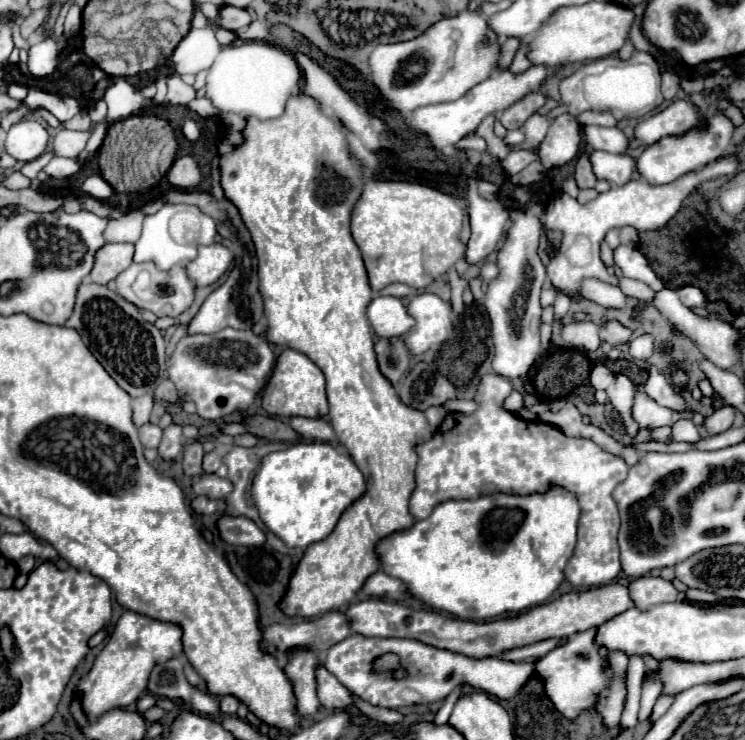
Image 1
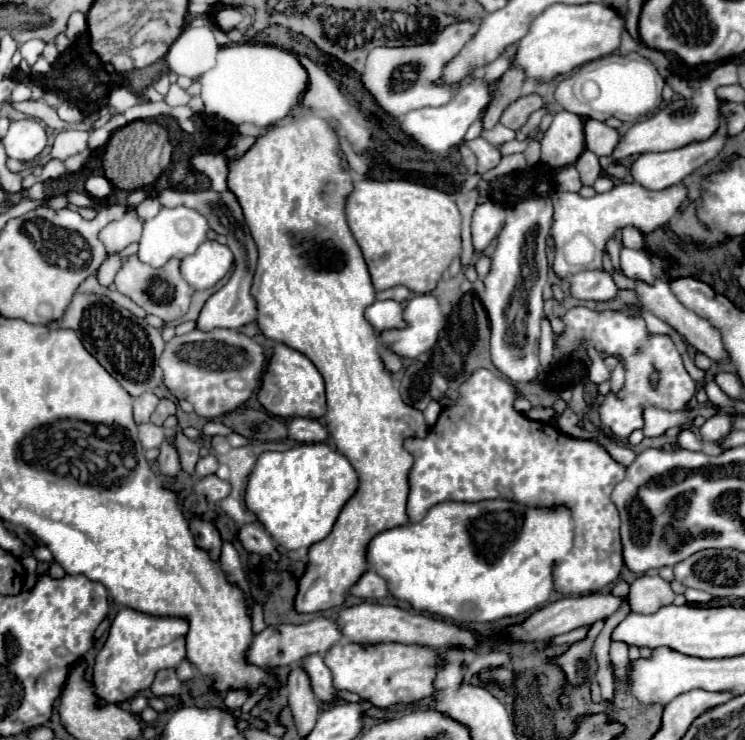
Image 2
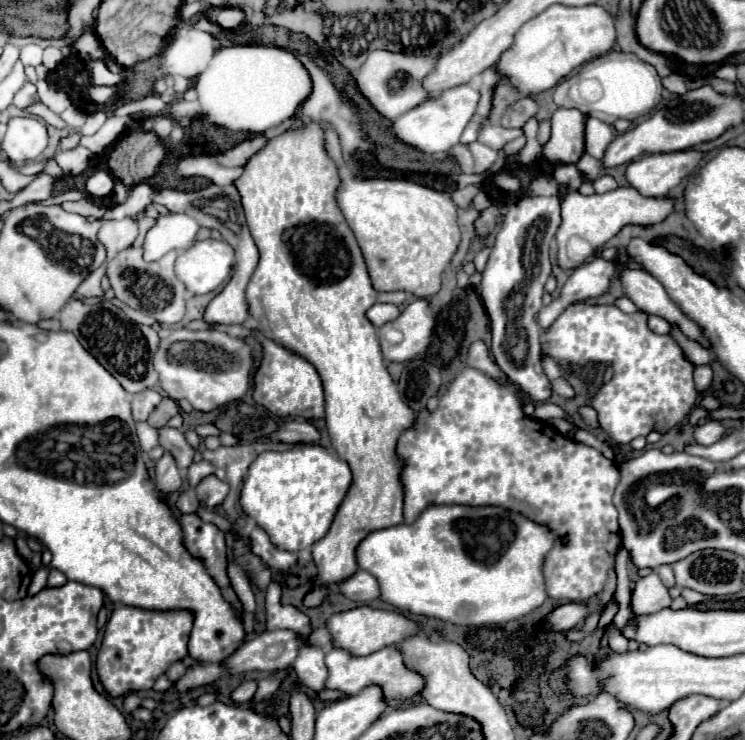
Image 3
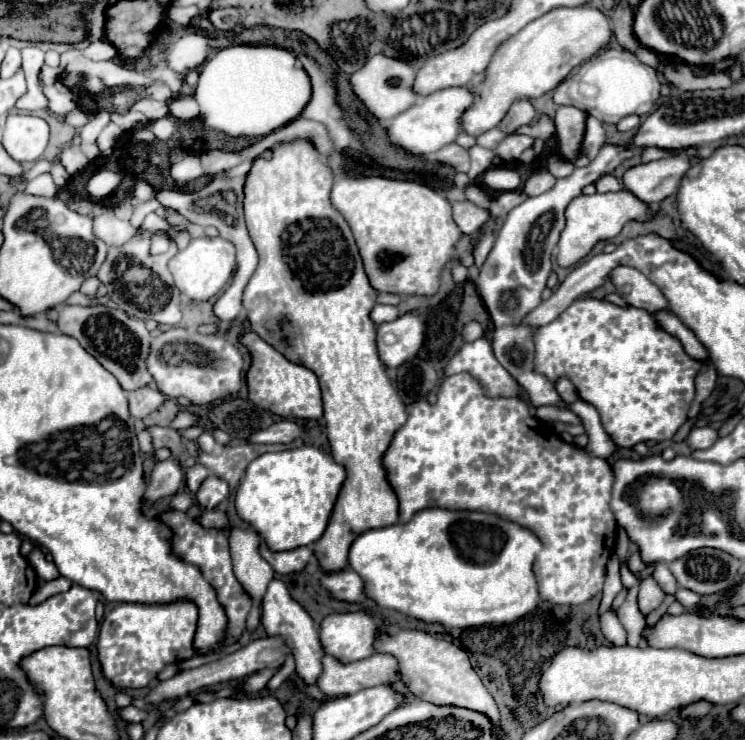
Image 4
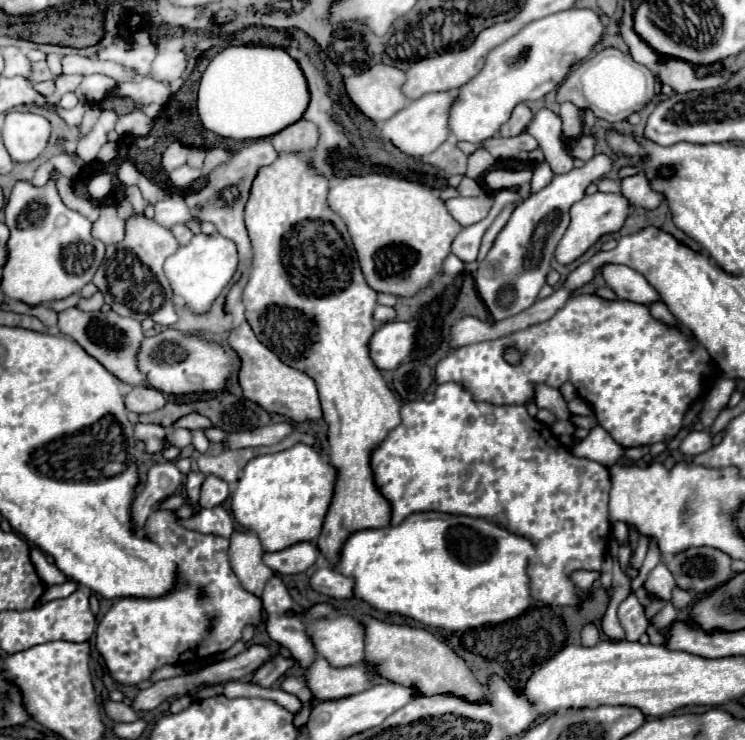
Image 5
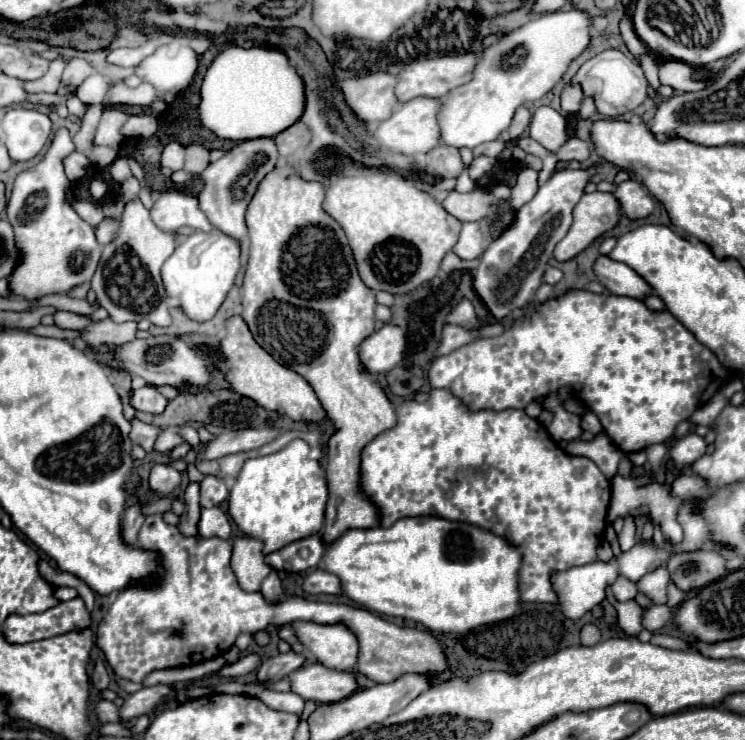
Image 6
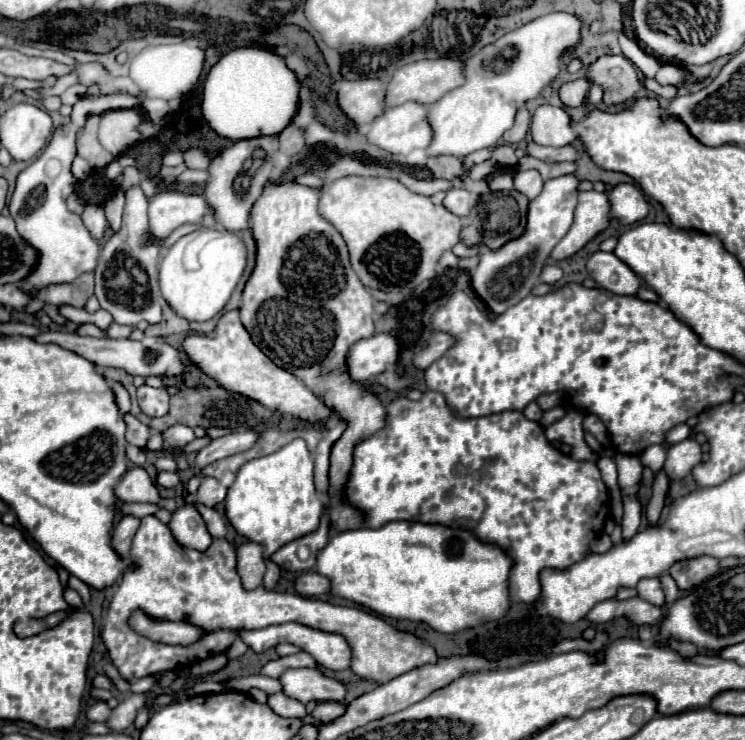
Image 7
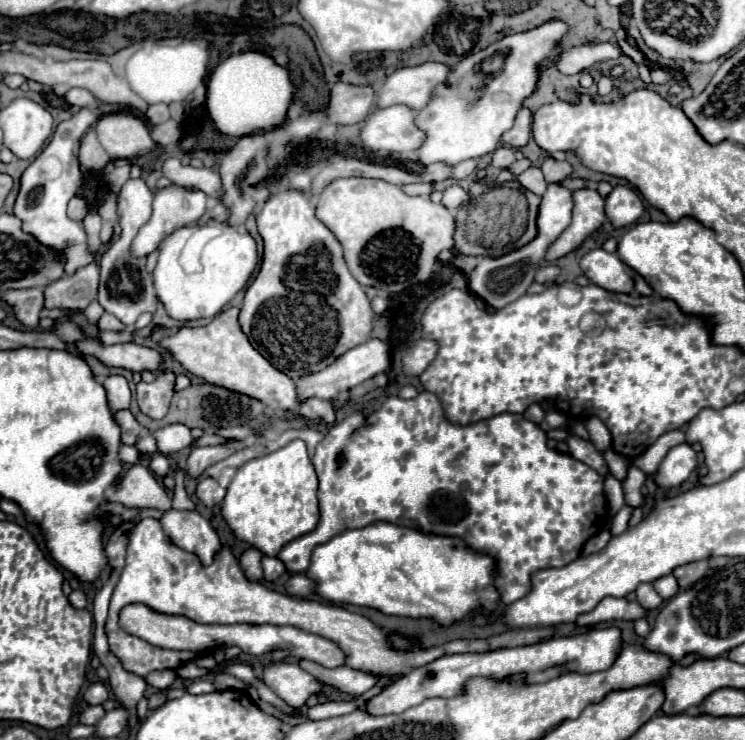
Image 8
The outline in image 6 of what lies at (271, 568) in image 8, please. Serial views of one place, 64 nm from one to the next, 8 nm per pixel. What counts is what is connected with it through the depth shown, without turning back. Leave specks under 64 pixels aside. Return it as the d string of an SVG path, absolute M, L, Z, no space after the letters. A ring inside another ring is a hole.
M272 568L272 572L266 576L266 580L262 582L262 588L260 592L264 594L264 598L268 600L280 600L284 596L282 592L282 584L280 584L280 578L278 578L278 572Z

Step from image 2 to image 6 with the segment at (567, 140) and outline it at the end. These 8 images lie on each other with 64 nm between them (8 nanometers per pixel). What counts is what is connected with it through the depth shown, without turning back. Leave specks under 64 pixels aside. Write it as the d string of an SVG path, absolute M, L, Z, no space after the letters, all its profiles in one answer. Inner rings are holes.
M566 82L562 92L560 92L560 98L562 98L562 110L580 110L580 104L582 104L582 98L584 98L584 92L580 88L580 84L572 84L572 82Z

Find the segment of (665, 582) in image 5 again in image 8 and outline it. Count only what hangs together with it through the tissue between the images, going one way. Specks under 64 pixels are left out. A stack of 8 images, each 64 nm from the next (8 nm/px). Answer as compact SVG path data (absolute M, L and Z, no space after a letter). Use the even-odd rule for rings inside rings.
M644 582L636 588L636 596L640 606L644 606L646 610L654 610L658 606L662 606L662 598L658 596L658 592L654 590L654 586L650 582Z

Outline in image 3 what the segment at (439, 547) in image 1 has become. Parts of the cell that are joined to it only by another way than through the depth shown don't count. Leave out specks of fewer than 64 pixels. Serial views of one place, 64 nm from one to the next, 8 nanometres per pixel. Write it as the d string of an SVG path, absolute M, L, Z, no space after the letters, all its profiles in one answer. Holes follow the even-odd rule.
M430 506L410 526L396 524L370 532L356 548L356 564L360 570L370 572L380 584L380 600L398 610L458 626L504 624L530 614L546 600L542 562L554 542L546 526L502 508Z

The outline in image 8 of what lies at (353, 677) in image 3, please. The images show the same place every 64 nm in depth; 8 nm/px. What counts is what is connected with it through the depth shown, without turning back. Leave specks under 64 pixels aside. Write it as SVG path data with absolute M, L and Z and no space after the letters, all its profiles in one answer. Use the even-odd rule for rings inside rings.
M272 662L262 668L262 682L290 706L300 708L310 694L318 694L324 684L294 662Z

